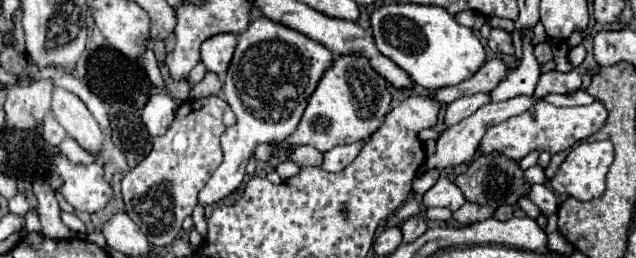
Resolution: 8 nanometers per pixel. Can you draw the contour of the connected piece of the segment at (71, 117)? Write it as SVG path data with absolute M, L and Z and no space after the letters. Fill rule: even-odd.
M55 88L51 112L57 118L57 122L67 130L67 134L81 148L85 148L93 156L101 154L103 132L101 132L97 120L87 110L87 106L75 94L71 94L63 88Z

